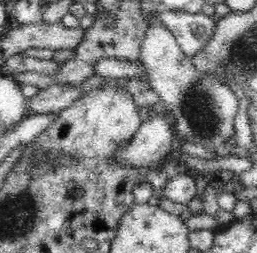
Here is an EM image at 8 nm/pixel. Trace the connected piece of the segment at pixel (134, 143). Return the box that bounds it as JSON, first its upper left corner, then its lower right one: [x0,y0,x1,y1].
[115,115,175,170]

